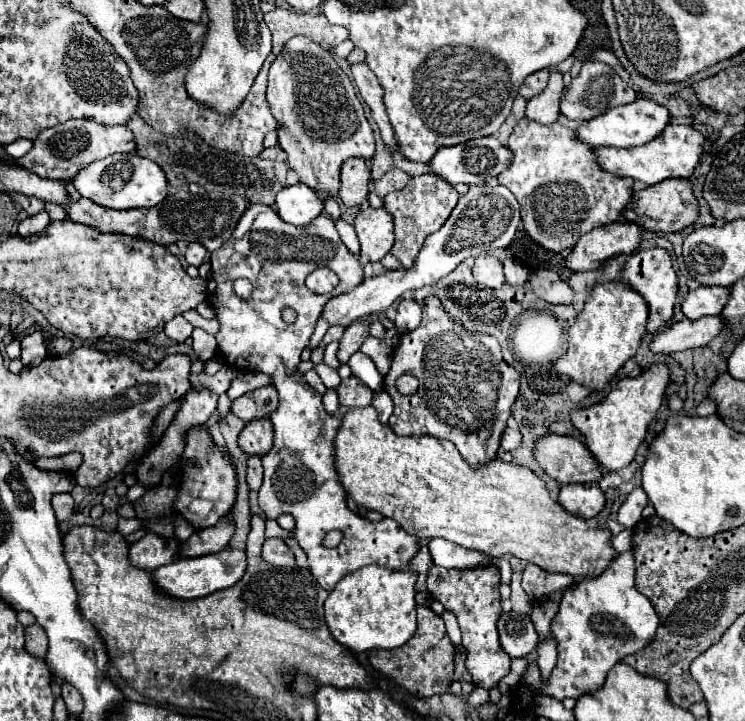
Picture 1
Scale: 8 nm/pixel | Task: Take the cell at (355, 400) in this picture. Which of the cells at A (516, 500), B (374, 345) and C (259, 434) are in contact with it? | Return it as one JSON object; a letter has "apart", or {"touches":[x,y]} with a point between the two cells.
{"A":{"touches":[357,407]},"B":"apart","C":"apart"}

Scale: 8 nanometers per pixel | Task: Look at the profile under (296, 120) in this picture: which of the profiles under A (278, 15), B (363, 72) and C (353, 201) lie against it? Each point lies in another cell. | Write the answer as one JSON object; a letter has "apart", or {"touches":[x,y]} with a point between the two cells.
{"A":{"touches":[293,37]},"B":{"touches":[355,87]},"C":{"touches":[341,167]}}

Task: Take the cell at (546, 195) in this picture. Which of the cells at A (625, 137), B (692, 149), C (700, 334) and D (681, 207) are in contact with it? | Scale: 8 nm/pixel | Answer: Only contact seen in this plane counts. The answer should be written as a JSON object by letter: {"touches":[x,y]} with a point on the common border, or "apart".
{"A":{"touches":[585,141]},"B":{"touches":[610,171]},"C":"apart","D":{"touches":[628,205]}}

